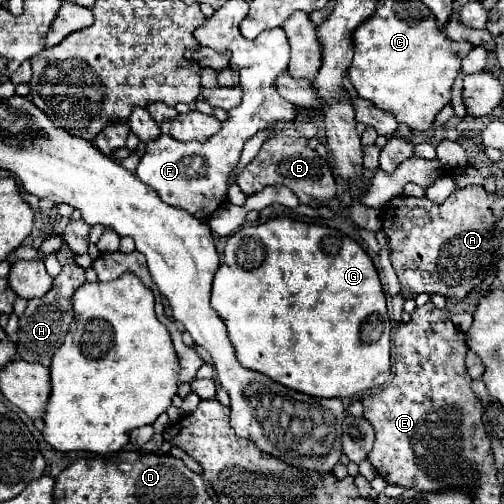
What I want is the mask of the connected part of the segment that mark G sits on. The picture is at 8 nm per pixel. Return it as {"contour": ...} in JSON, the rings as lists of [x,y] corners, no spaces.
{"contour":[[[271,218],[265,224],[257,224],[257,226],[251,224],[251,226],[239,228],[227,240],[223,264],[217,270],[215,280],[213,280],[211,304],[213,304],[213,310],[221,316],[221,320],[227,326],[229,342],[235,348],[235,356],[237,356],[239,364],[249,370],[257,370],[257,372],[273,378],[275,382],[289,386],[293,390],[299,390],[299,392],[305,392],[305,394],[317,396],[317,398],[351,398],[363,390],[385,384],[391,375],[391,324],[379,276],[377,276],[375,266],[373,266],[371,258],[367,256],[367,252],[355,240],[351,240],[349,236],[345,236],[343,232],[339,232],[335,228],[305,224],[305,222],[291,220],[291,218]]]}

